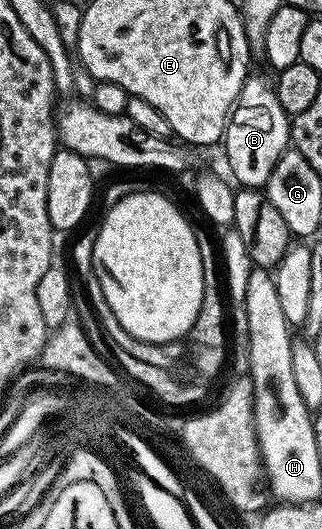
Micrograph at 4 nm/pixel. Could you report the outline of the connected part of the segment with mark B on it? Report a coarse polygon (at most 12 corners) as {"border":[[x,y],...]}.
{"border":[[246,76],[225,125],[232,180],[261,189],[290,148],[289,114]]}

